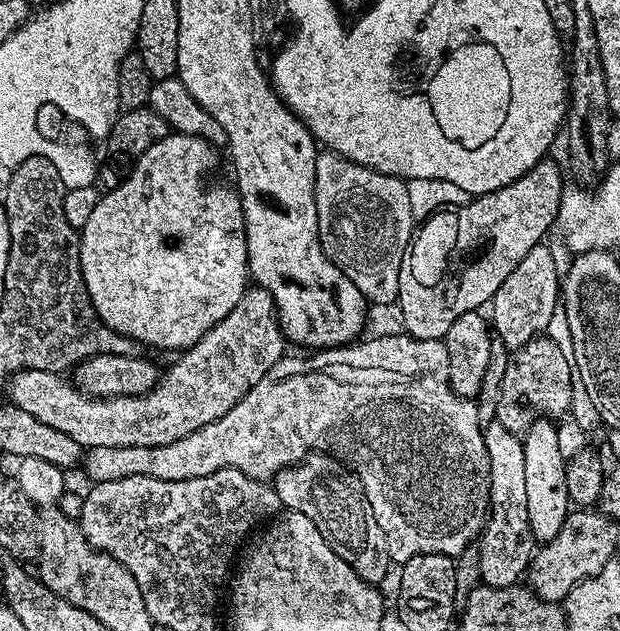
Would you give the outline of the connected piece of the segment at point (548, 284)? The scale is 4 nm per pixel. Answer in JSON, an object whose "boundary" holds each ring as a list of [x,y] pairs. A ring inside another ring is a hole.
{"boundary":[[[538,245],[531,249],[531,253],[527,253],[527,257],[523,257],[523,261],[519,261],[519,265],[515,265],[507,281],[503,281],[503,285],[499,285],[493,294],[491,327],[496,338],[500,342],[502,339],[509,349],[527,345],[547,331],[551,315],[559,306],[559,276],[556,273],[558,262],[558,256],[553,256],[545,245]]]}

